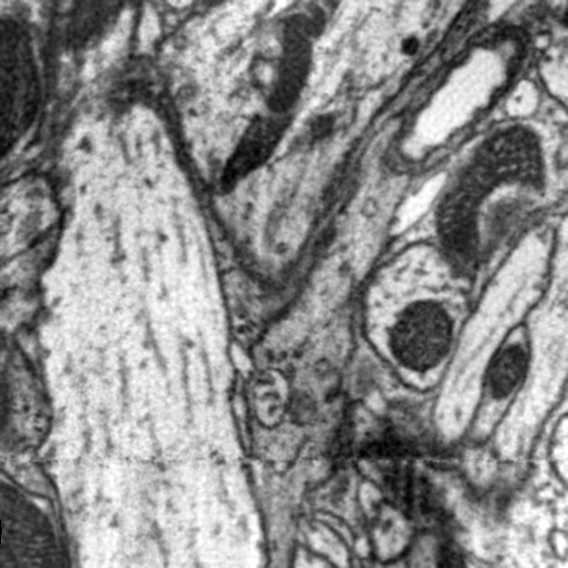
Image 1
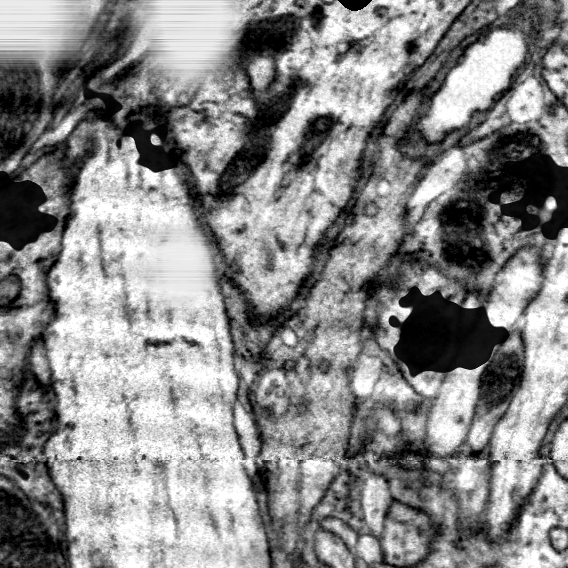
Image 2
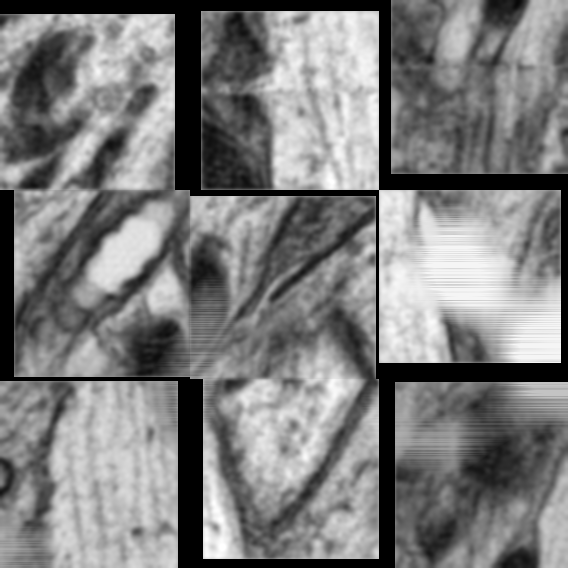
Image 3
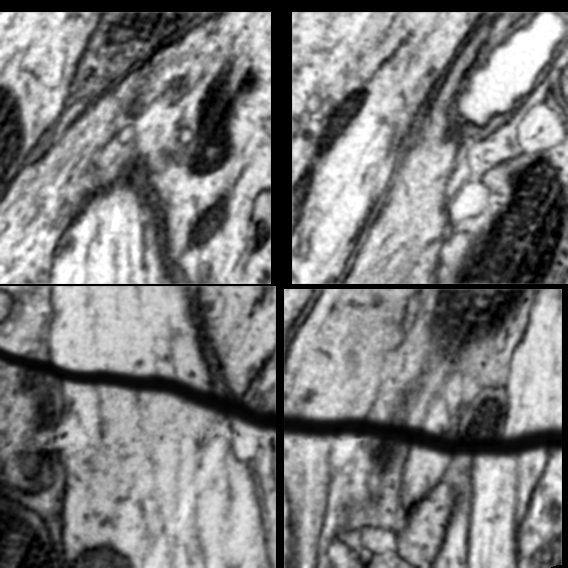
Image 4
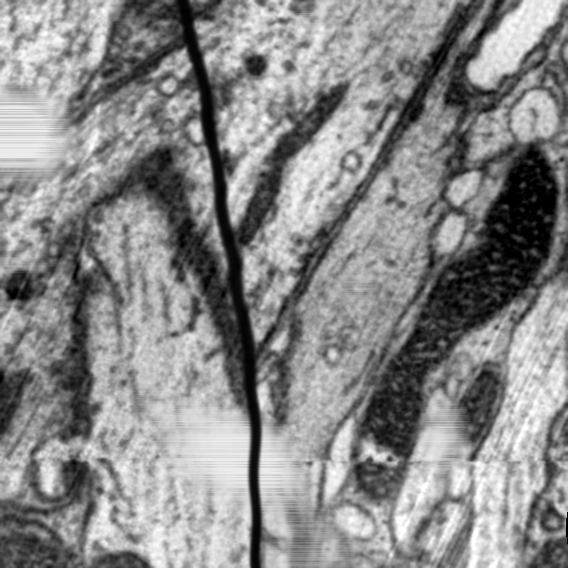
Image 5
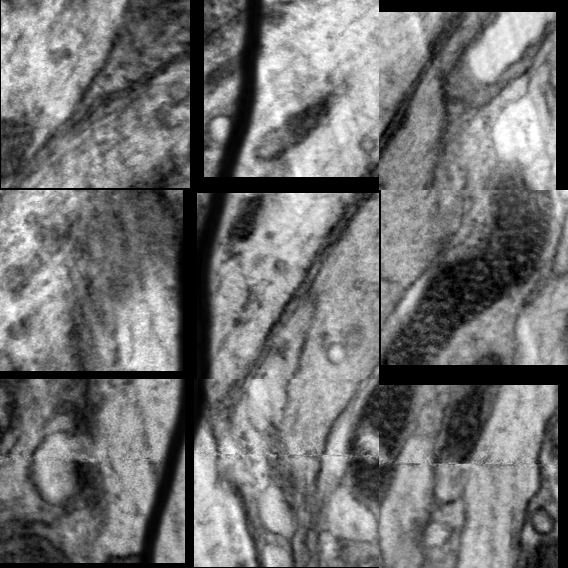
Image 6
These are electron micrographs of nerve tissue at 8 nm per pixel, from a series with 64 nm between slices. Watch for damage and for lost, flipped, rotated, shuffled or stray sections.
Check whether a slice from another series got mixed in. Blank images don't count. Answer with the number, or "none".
none

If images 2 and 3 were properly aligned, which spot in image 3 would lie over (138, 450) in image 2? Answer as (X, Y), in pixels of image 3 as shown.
(339, 82)

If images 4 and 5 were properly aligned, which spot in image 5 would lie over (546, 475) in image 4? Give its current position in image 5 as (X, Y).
(543, 495)

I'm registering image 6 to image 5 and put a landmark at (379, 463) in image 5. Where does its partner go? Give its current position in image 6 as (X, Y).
(378, 456)

